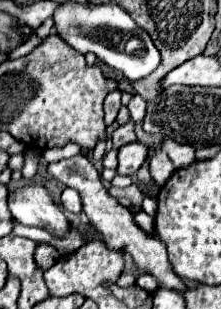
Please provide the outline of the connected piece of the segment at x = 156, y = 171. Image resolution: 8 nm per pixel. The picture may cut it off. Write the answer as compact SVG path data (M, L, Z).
M159 151L159 153L153 155L153 159L151 159L151 177L153 177L161 187L167 183L167 179L173 175L173 171L175 171L175 167L173 167L171 159L169 159L163 151Z

